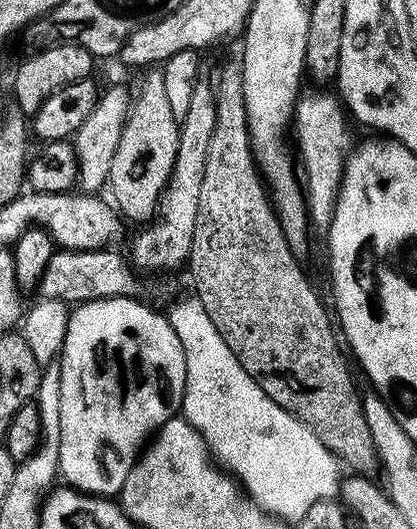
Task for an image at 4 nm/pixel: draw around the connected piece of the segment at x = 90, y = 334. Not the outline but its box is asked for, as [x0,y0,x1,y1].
[59,297,185,498]

